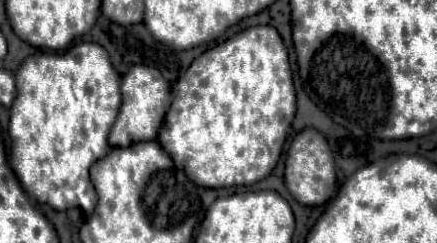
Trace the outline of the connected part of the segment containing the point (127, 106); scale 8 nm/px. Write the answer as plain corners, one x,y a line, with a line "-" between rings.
133,65
123,75
121,93
123,93
123,103
121,103
117,121
111,129
109,143
113,147
129,147
131,143
137,143
137,141
155,139
169,103
169,83
163,79
161,71
147,65

